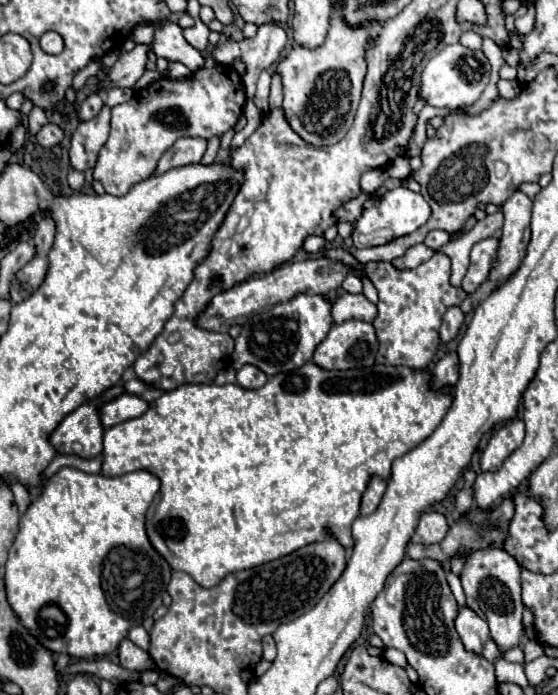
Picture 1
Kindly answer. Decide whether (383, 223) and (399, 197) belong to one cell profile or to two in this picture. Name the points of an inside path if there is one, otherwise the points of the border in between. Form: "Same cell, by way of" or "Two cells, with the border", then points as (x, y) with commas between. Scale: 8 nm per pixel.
Same cell, by way of (404, 208)

